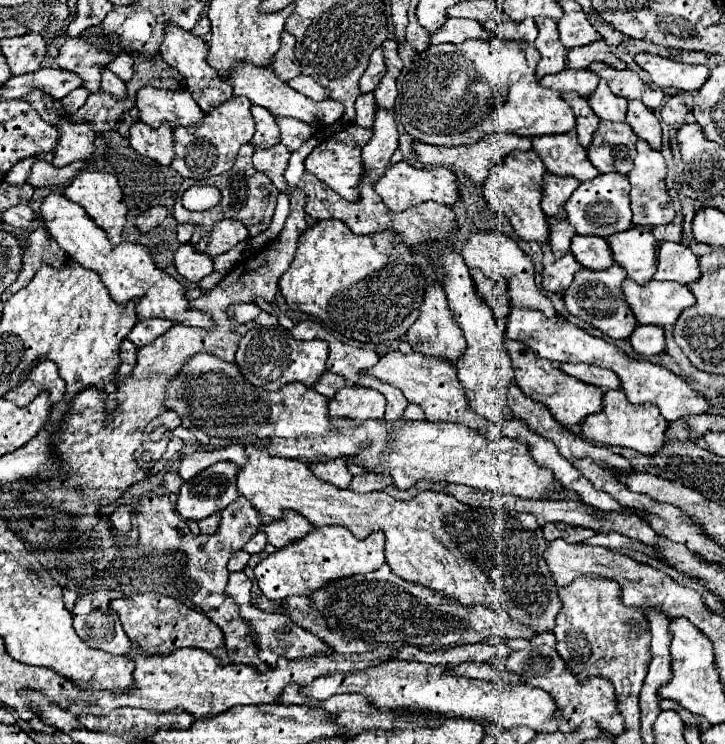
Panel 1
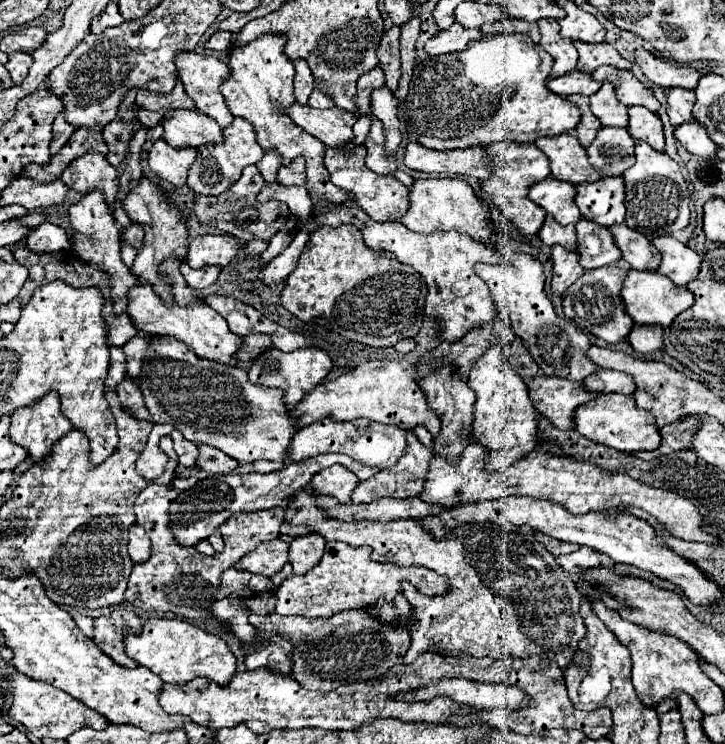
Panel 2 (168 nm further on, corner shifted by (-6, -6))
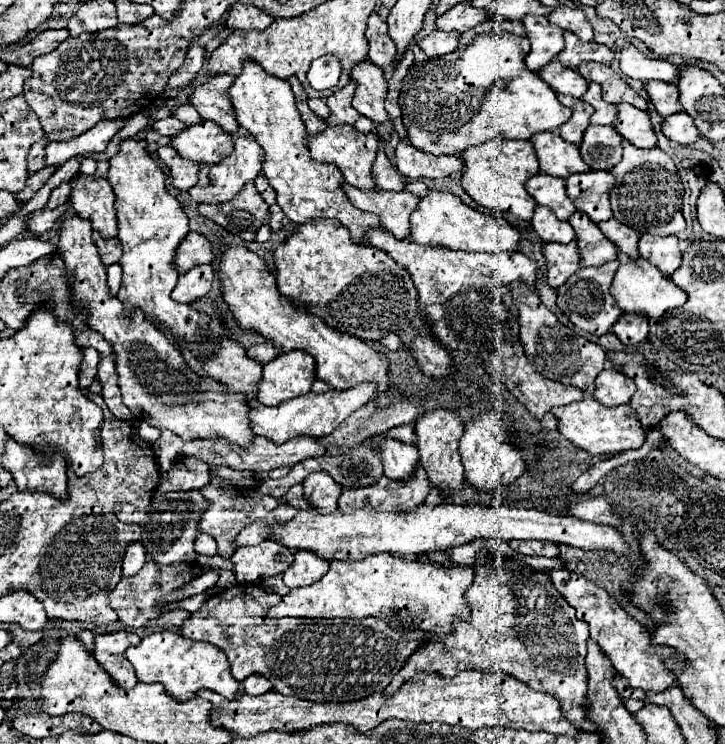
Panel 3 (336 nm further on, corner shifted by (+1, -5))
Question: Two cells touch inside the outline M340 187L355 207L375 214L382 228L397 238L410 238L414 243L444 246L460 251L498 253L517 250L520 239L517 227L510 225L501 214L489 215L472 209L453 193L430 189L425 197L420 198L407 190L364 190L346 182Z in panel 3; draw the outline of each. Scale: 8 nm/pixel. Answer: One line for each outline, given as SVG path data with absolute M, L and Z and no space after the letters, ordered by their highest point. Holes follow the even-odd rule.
M346 182L340 187L355 207L375 214L382 228L397 238L409 238L410 215L420 197L407 190L387 191L380 188L364 190Z
M430 189L410 215L410 240L460 251L498 253L517 250L520 234L501 214L481 213L465 205L457 195Z

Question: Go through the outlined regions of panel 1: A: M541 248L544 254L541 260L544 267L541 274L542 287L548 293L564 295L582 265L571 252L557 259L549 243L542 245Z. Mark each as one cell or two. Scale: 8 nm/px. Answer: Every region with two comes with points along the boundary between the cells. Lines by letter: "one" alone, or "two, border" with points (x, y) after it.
A: one

